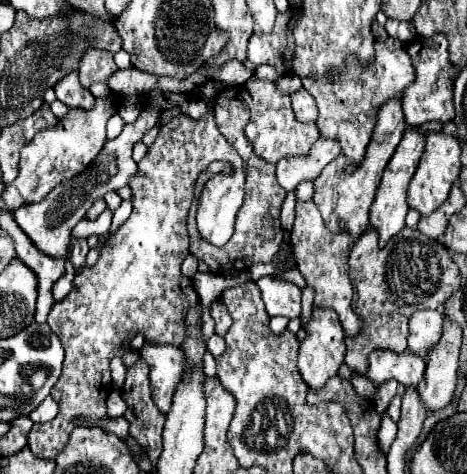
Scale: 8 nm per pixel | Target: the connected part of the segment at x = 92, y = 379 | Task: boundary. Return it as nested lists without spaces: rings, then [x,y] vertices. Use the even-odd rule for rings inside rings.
[[[203,98],[207,104],[207,114],[201,120],[193,120],[189,116],[177,116],[171,122],[163,124],[159,130],[157,140],[153,146],[147,150],[145,158],[137,164],[139,172],[129,180],[129,188],[133,192],[133,212],[127,218],[125,224],[117,228],[113,236],[105,242],[103,250],[99,252],[99,260],[95,266],[83,270],[75,278],[75,290],[67,294],[67,298],[59,304],[55,304],[49,312],[47,324],[49,328],[59,336],[63,348],[65,348],[65,362],[63,362],[63,374],[59,382],[51,390],[51,398],[61,406],[61,412],[57,418],[45,424],[35,424],[31,428],[31,452],[37,458],[55,458],[63,448],[65,442],[69,440],[71,430],[75,428],[73,418],[75,416],[87,416],[91,420],[105,418],[105,400],[111,390],[111,374],[109,374],[109,362],[115,356],[123,356],[125,352],[131,350],[131,340],[135,338],[137,332],[141,332],[149,342],[157,344],[173,344],[179,346],[185,338],[185,324],[183,324],[183,312],[193,306],[197,300],[197,294],[193,290],[193,282],[181,274],[181,262],[189,256],[189,236],[187,236],[187,212],[193,202],[193,184],[199,176],[201,170],[205,170],[211,162],[221,160],[233,166],[231,174],[217,174],[209,178],[203,184],[203,192],[199,196],[199,206],[197,206],[197,230],[203,236],[203,240],[211,242],[213,246],[223,246],[229,242],[233,236],[233,226],[235,226],[235,216],[237,210],[243,204],[243,194],[245,194],[245,174],[243,171],[243,161],[237,156],[237,150],[225,138],[221,138],[221,132],[215,126],[213,118],[213,100]]]

